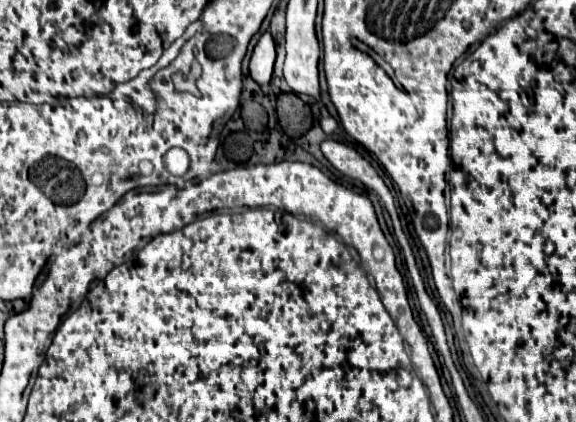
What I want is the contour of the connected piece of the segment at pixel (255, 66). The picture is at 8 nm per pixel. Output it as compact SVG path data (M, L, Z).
M263 33L251 55L251 67L249 67L251 77L259 85L269 83L273 75L273 63L275 63L275 41L271 33Z

